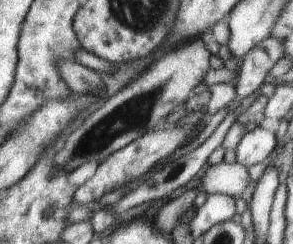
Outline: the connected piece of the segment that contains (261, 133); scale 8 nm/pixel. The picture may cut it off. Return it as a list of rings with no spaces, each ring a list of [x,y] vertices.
[[[260,125],[245,132],[236,148],[236,162],[250,168],[265,161],[277,144],[276,134]]]

